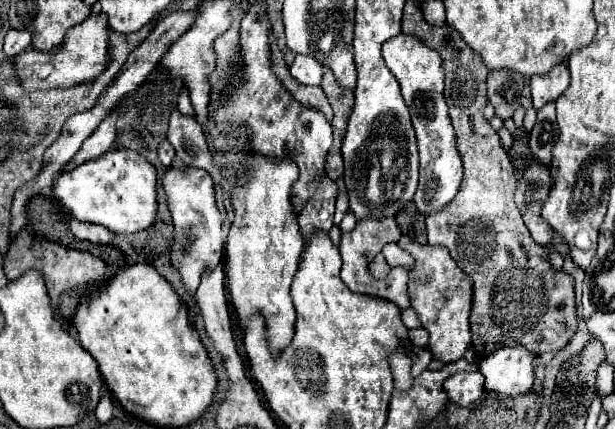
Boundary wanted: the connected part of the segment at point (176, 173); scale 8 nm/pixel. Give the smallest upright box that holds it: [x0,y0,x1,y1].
[163,165,223,305]

